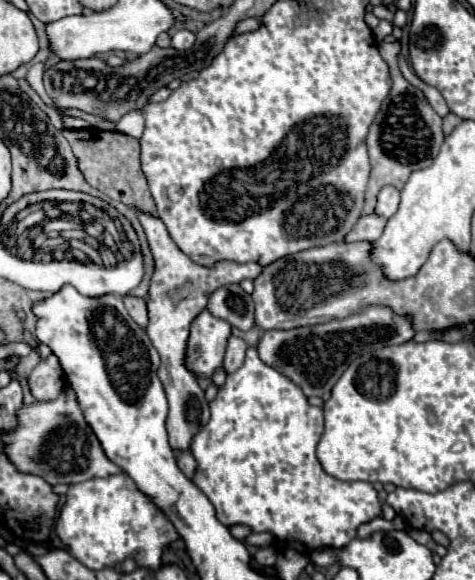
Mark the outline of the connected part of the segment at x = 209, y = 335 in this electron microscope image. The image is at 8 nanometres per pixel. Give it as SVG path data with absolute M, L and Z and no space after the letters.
M207 309L191 323L191 335L187 341L185 365L197 377L211 377L215 369L223 365L225 345L231 335L231 325L213 317Z

